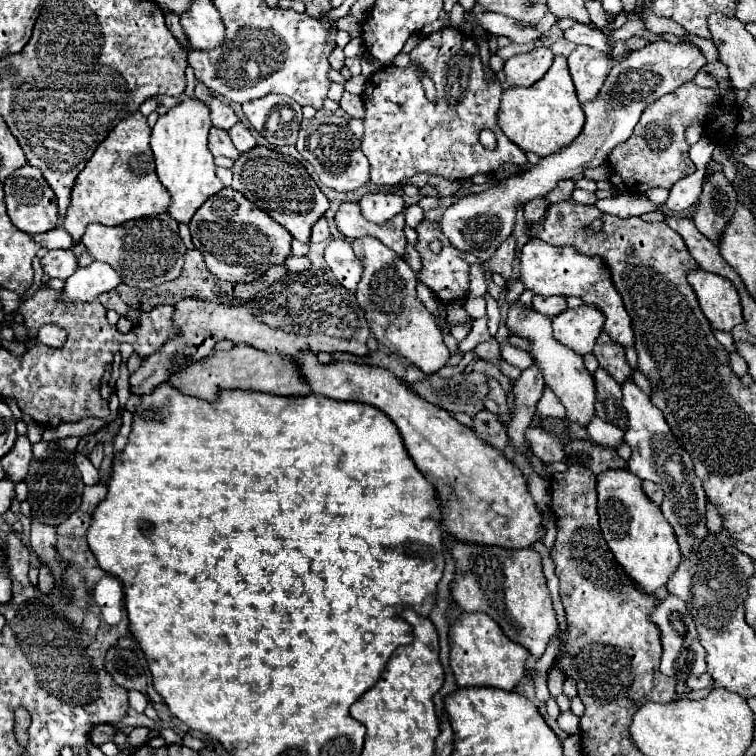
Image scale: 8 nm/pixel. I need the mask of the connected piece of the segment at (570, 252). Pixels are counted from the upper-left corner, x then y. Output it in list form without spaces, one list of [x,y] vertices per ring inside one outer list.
[[[533,238],[521,250],[519,280],[523,282],[525,290],[531,290],[533,294],[541,294],[541,296],[553,296],[553,294],[579,296],[583,300],[583,304],[587,304],[587,306],[593,304],[605,316],[603,330],[613,338],[613,342],[617,342],[623,348],[627,348],[627,346],[635,348],[631,318],[625,312],[623,300],[617,294],[617,290],[611,282],[611,274],[609,274],[607,266],[601,262],[601,258],[589,258],[589,256],[583,256],[577,250],[569,248],[569,246],[559,248],[559,246],[547,244],[539,238]]]

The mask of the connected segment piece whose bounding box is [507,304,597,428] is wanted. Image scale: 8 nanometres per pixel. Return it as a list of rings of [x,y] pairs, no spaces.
[[[511,304],[509,306],[507,326],[509,326],[511,334],[517,334],[521,338],[529,338],[533,342],[531,356],[533,356],[535,364],[541,368],[541,372],[545,376],[545,384],[559,396],[561,404],[565,406],[565,410],[567,410],[565,418],[585,428],[595,418],[597,390],[595,390],[593,374],[583,366],[583,356],[579,356],[573,350],[561,346],[551,334],[551,318],[543,316],[543,314],[535,312],[535,310],[525,312],[517,304]]]

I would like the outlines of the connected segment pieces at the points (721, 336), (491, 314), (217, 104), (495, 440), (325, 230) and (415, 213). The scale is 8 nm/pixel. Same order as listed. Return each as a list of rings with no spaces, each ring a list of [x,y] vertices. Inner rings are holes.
[[[713,330],[715,337],[717,338],[718,342],[727,350],[729,353],[736,352],[734,339],[731,333]]]
[[[485,296],[485,300],[487,300],[487,318],[489,318],[487,326],[489,326],[489,332],[491,332],[491,334],[497,334],[497,328],[499,328],[499,324],[501,324],[501,316],[499,316],[497,302],[495,302],[491,296]]]
[[[217,98],[211,100],[209,108],[211,108],[211,122],[213,122],[215,128],[231,130],[231,128],[239,122],[239,118],[237,118],[237,114],[231,110],[231,106],[225,104],[225,102],[221,102],[221,100],[217,100]]]
[[[481,410],[473,416],[473,432],[495,450],[503,450],[507,446],[507,432],[489,410]]]
[[[321,218],[321,222],[317,222],[317,226],[313,226],[313,234],[311,234],[311,242],[325,242],[329,240],[329,222],[327,218]]]
[[[413,204],[413,206],[409,206],[407,210],[405,210],[405,224],[407,226],[411,226],[411,228],[417,228],[419,224],[421,224],[421,220],[423,220],[423,210],[417,206],[417,204]]]

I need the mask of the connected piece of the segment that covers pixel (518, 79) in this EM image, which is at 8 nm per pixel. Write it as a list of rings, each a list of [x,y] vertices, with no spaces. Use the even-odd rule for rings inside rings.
[[[535,48],[527,54],[517,54],[505,62],[505,78],[509,86],[533,86],[545,76],[553,62],[549,48]]]

